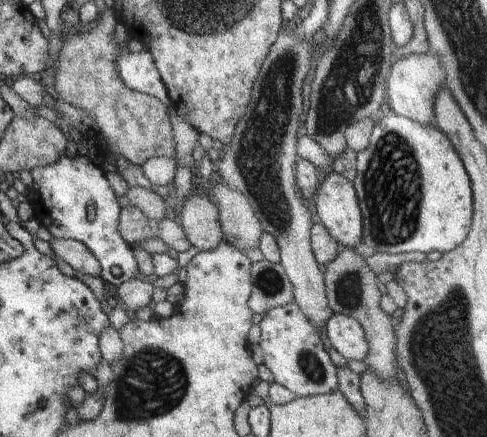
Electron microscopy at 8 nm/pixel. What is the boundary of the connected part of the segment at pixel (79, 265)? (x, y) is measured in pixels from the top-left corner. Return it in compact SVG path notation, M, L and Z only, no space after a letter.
M54 237L48 244L53 253L58 258L62 258L68 266L72 266L76 272L101 278L102 268L100 268L98 258L94 258L94 254L82 242Z

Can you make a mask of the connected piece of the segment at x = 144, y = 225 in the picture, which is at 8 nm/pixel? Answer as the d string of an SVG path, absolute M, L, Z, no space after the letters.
M132 205L120 210L120 222L118 230L122 238L135 250L144 250L141 242L151 238L158 238L158 220L150 220L144 216L140 208Z

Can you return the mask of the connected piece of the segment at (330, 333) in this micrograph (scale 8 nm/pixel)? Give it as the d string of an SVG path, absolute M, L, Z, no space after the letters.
M335 312L326 322L326 334L332 347L348 361L364 362L368 356L368 340L366 334L352 318Z

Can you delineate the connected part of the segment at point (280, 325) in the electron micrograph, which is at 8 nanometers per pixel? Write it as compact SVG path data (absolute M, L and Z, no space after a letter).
M292 301L272 308L263 316L259 326L262 330L259 344L264 352L263 364L273 374L276 383L298 397L318 396L339 390L337 368L324 349L316 326L304 316L298 304Z

